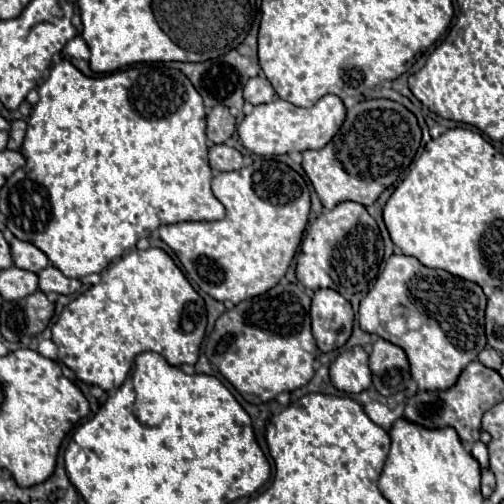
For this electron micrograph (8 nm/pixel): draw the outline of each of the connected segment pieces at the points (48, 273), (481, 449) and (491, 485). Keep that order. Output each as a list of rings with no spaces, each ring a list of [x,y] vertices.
[[[49,265],[39,273],[39,289],[43,293],[57,293],[57,295],[71,295],[81,287],[79,279],[65,277],[57,267]]]
[[[477,441],[477,443],[473,443],[473,449],[471,449],[471,453],[473,453],[473,457],[479,461],[479,465],[481,465],[481,469],[485,469],[487,465],[489,465],[489,457],[487,457],[487,447],[481,443],[481,441]]]
[[[485,469],[481,473],[481,493],[483,493],[483,497],[487,499],[493,493],[493,489],[495,489],[495,475],[489,469]]]

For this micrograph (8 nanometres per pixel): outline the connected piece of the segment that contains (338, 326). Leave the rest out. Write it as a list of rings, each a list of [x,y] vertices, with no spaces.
[[[317,289],[311,301],[311,325],[317,347],[323,353],[341,349],[351,337],[353,309],[337,291]]]

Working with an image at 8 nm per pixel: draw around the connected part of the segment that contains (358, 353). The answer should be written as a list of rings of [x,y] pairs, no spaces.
[[[363,347],[343,351],[329,367],[331,383],[345,393],[361,393],[371,385],[371,371],[367,367],[367,353]]]

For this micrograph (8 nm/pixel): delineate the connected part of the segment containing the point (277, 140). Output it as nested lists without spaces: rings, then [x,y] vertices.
[[[325,95],[309,109],[295,107],[293,103],[287,103],[283,99],[275,99],[271,103],[257,105],[253,113],[241,121],[237,133],[241,143],[255,155],[283,155],[291,151],[323,149],[339,131],[343,119],[345,119],[345,105],[337,95]]]

